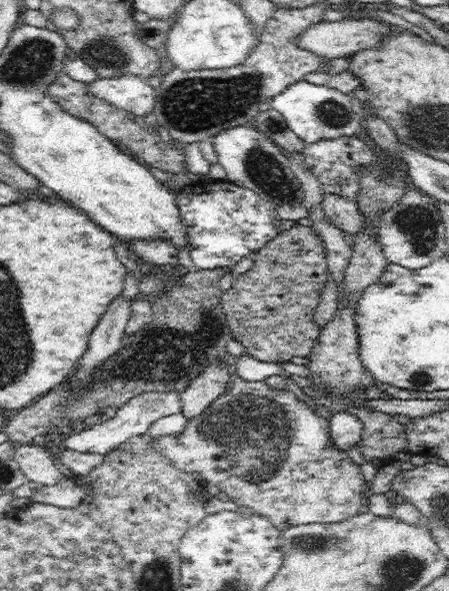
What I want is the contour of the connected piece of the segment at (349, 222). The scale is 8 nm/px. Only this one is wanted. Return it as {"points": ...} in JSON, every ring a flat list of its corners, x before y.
{"points":[[323,193,321,206,326,218,335,223,342,231,349,232,354,236,364,227,363,215,355,201,337,195]]}

